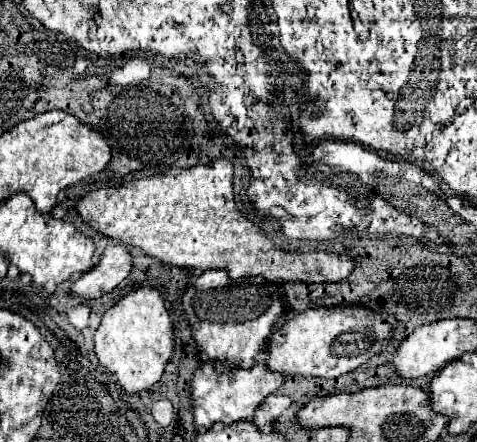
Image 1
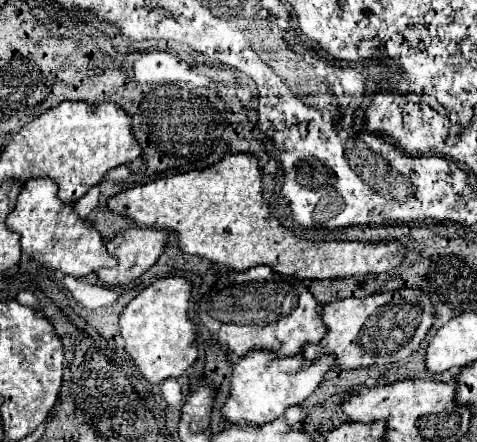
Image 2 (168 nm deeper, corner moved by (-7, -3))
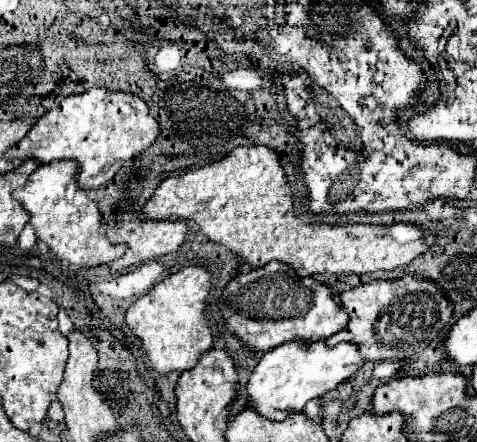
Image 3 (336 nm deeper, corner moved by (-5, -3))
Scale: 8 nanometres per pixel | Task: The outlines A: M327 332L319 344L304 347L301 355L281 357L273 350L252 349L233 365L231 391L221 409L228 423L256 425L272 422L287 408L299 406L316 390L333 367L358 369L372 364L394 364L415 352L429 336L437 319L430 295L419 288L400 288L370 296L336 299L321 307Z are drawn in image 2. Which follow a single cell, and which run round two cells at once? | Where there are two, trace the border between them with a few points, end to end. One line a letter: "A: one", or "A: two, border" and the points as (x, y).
A: two, border (302, 354), (306, 364), (319, 355), (331, 354), (335, 358), (336, 365)

